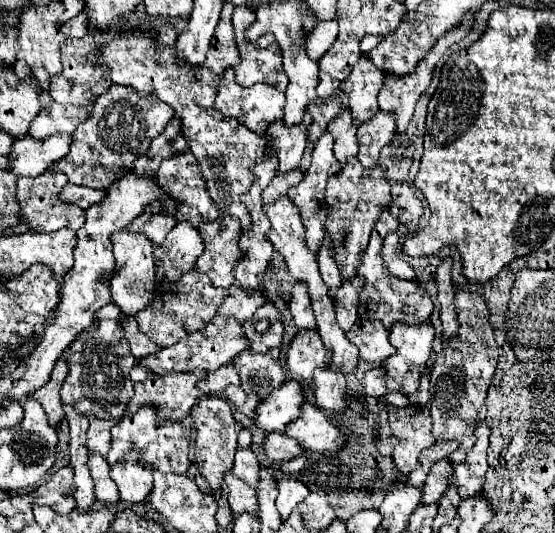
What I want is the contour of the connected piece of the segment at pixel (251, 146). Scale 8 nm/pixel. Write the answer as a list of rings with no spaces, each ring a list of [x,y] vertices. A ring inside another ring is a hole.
[[[145,27],[141,31],[123,31],[121,35],[121,39],[115,39],[101,49],[101,63],[107,65],[111,81],[133,87],[139,95],[157,95],[173,107],[175,117],[181,121],[181,133],[197,157],[211,201],[221,207],[223,213],[237,217],[243,231],[249,229],[251,217],[241,195],[247,193],[249,185],[253,185],[253,165],[257,165],[257,161],[265,155],[267,139],[245,129],[245,125],[241,125],[235,117],[217,111],[215,97],[219,77],[205,65],[177,61],[171,47],[155,47],[155,29]]]

